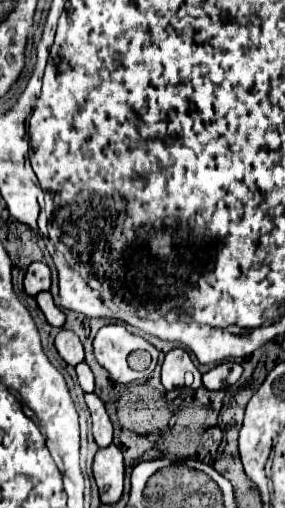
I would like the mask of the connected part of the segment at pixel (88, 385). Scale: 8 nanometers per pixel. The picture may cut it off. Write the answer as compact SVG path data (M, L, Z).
M80 362L76 366L76 376L78 376L78 384L80 384L80 388L84 392L94 392L94 376L92 376L92 372L90 372L86 362Z

